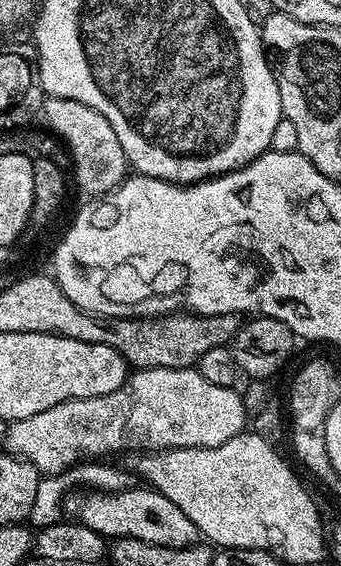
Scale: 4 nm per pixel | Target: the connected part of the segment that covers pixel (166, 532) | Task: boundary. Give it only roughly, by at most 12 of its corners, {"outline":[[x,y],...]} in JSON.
{"outline":[[152,488],[66,493],[63,510],[106,539],[183,548],[199,535]]}

